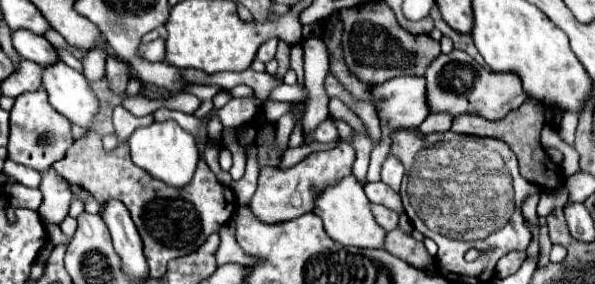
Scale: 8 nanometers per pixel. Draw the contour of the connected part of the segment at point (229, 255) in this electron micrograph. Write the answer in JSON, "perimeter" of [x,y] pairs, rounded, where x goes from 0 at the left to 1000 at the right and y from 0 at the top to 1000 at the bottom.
{"perimeter":[[[385,778],[378,799],[371,799],[368,813],[371,827],[371,863],[365,884],[365,926],[378,933],[378,926],[402,926],[402,933],[432,933],[439,912],[425,912],[422,898],[412,898],[412,884],[405,884],[402,856],[395,849],[395,785]]]}

